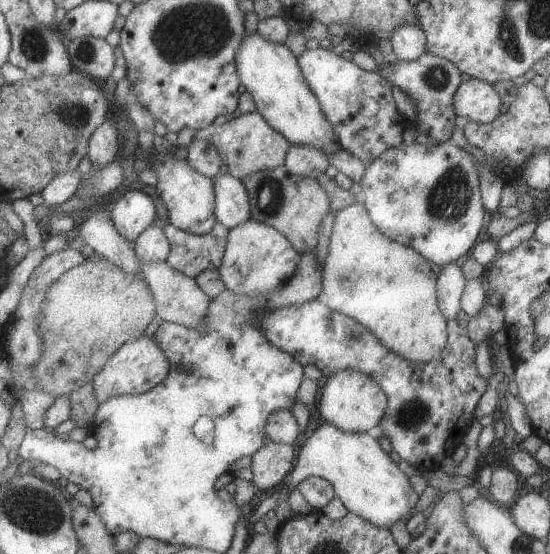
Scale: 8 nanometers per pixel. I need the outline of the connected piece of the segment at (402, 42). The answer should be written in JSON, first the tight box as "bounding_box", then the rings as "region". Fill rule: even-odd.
{"bounding_box":[391,24,427,62],"region":[[[401,24],[391,36],[393,55],[399,62],[413,62],[427,52],[425,31],[421,26]]]}

